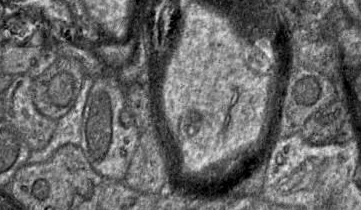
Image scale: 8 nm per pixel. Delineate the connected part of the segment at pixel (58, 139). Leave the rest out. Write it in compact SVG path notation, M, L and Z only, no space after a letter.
M86 75L74 106L67 114L57 120L57 127L49 143L41 150L31 151L25 165L48 161L64 145L80 145L84 108L93 84L94 78Z

